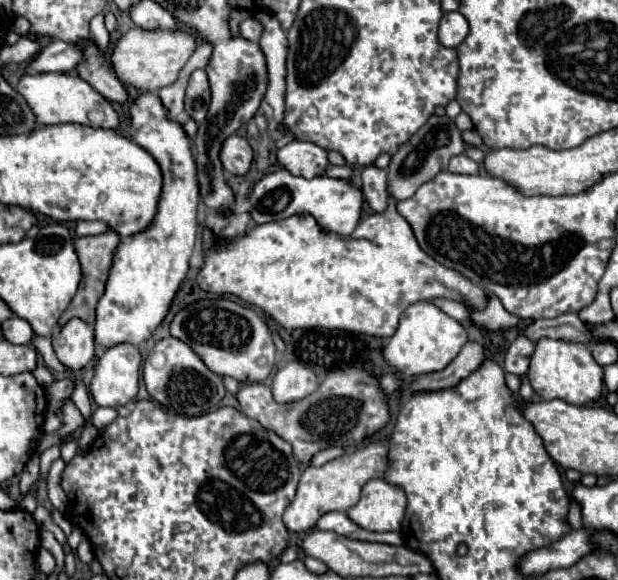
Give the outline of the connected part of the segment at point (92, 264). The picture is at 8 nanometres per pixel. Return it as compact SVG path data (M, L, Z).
M108 230L106 234L98 234L98 236L82 236L82 238L76 238L74 242L74 248L76 248L76 254L80 258L80 264L82 264L82 282L78 286L78 292L76 296L72 298L70 306L64 310L64 314L60 316L58 324L64 326L70 318L82 318L86 324L94 326L94 310L96 310L96 304L98 300L102 298L104 294L104 288L106 288L106 278L108 278L108 272L110 272L110 266L112 266L112 258L114 258L114 250L118 248L120 244L120 236L114 234L114 230Z

